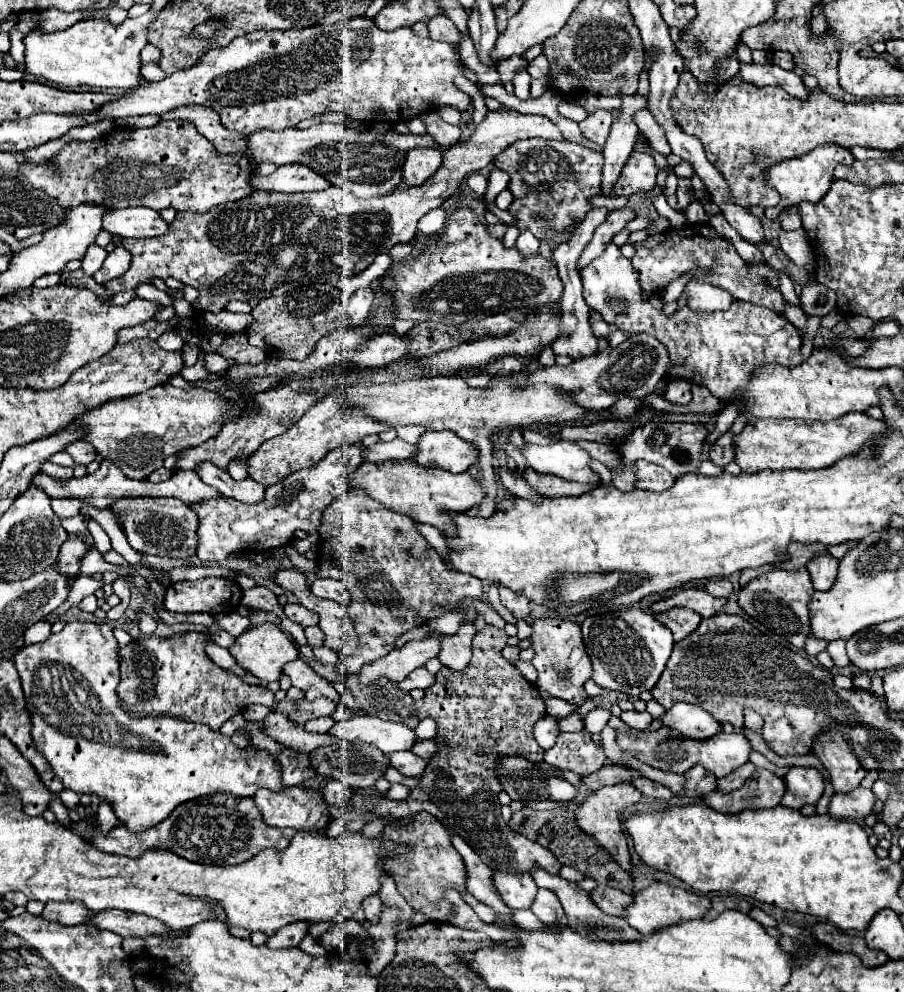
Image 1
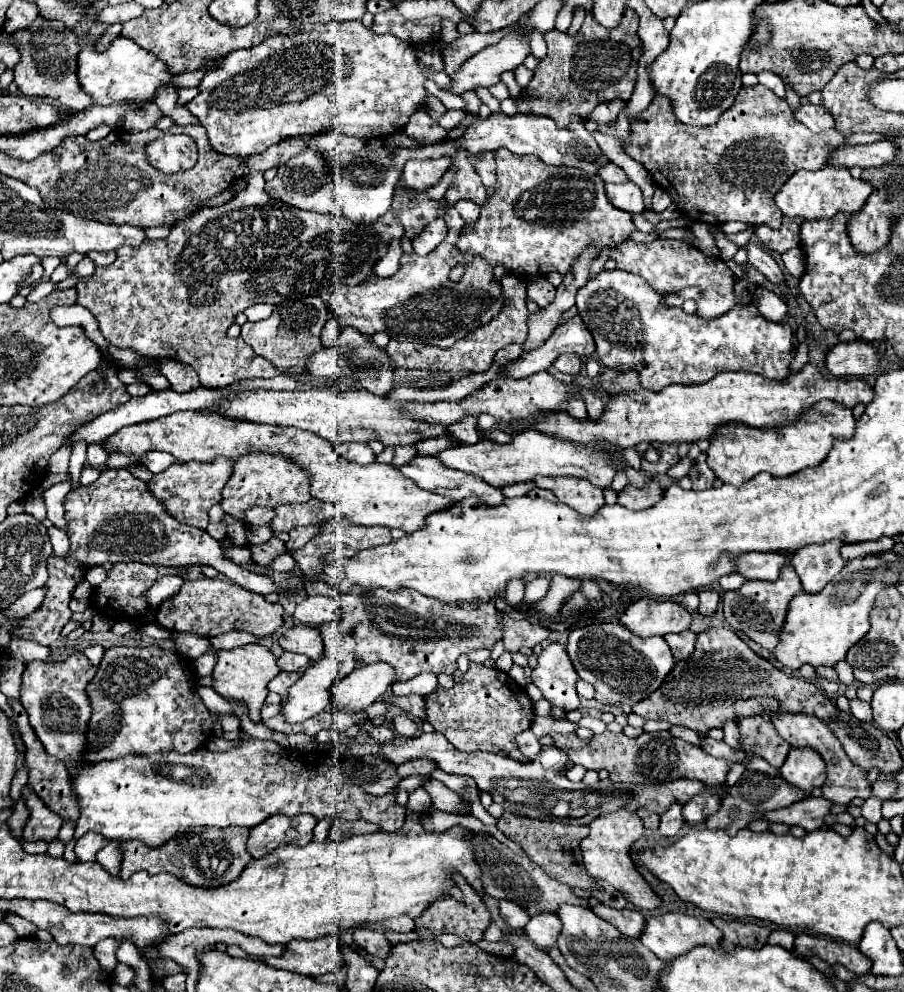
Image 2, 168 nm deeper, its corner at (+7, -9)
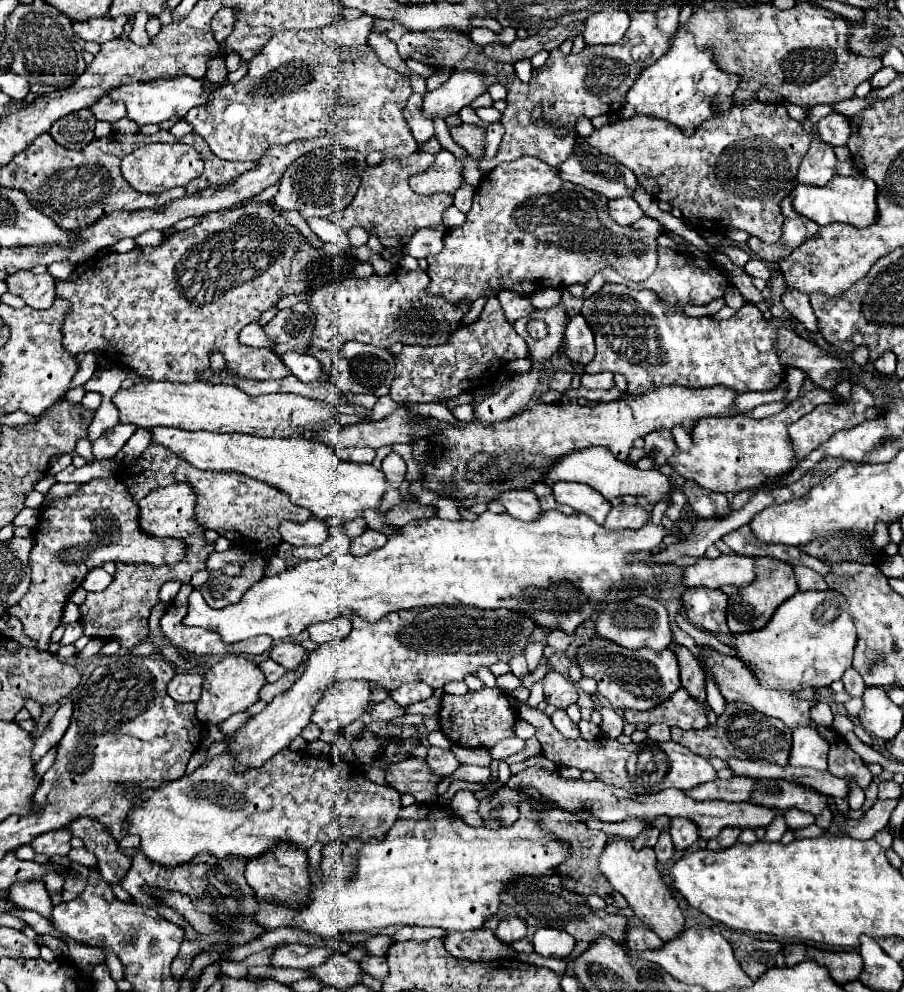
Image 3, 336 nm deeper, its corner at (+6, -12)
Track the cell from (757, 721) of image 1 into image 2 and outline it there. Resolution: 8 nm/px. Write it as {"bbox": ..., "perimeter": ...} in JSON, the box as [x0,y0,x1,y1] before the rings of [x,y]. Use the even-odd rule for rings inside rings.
{"bbox":[738,716,790,768],"perimeter":[[[764,716],[742,718],[738,722],[738,730],[740,730],[742,750],[756,754],[756,756],[762,756],[774,768],[780,768],[784,764],[788,750],[790,750],[790,744],[786,742],[786,746],[778,746],[780,744],[778,732],[774,730],[774,726],[768,718],[764,718]]]}

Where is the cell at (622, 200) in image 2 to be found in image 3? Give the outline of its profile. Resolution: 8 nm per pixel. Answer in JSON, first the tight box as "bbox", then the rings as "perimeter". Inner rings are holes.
{"bbox":[609,197,645,225],"perimeter":[[[619,197],[609,201],[609,215],[615,223],[619,225],[631,225],[637,219],[641,219],[645,213],[643,209],[635,203],[633,197]]]}

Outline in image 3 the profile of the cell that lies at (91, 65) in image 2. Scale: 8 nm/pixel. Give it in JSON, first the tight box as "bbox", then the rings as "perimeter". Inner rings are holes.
{"bbox":[109,77,209,125],"perimeter":[[[163,77],[163,79],[147,81],[147,83],[129,81],[125,85],[119,85],[119,87],[111,89],[109,97],[123,101],[125,107],[127,107],[127,117],[131,121],[135,121],[137,125],[145,125],[145,123],[161,123],[161,121],[165,121],[173,115],[185,117],[185,113],[191,107],[207,103],[209,93],[203,91],[203,81],[195,81],[191,77],[171,77],[171,79]]]}

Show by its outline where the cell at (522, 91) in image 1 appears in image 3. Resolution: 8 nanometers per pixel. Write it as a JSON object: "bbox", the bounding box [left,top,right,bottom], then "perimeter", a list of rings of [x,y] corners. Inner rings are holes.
{"bbox":[373,19,513,77],"perimeter":[[[375,19],[373,31],[387,35],[399,49],[399,55],[403,59],[415,59],[421,61],[425,65],[431,65],[435,69],[439,67],[451,67],[451,69],[479,69],[497,77],[513,77],[513,65],[509,63],[499,63],[499,61],[491,61],[487,57],[483,57],[481,47],[475,45],[467,33],[459,33],[453,29],[435,29],[435,31],[407,31],[405,27],[401,27],[395,21],[385,21],[385,19]]]}

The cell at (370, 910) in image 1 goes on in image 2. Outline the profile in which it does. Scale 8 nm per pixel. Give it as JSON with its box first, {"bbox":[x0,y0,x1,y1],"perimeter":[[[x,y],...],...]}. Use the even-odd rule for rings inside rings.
{"bbox":[354,928,390,960],"perimeter":[[[372,928],[354,930],[354,944],[364,948],[370,956],[376,956],[376,958],[382,958],[382,960],[386,960],[388,952],[390,952],[390,944],[386,942],[384,932],[372,930]]]}

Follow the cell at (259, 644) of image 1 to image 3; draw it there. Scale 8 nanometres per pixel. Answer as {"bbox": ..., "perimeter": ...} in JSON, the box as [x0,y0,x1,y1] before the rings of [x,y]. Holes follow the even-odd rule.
{"bbox":[197,655,265,725],"perimeter":[[[225,655],[205,673],[201,699],[197,701],[197,719],[203,723],[219,725],[227,717],[239,711],[247,711],[255,701],[259,701],[259,689],[265,685],[265,675],[259,671],[255,661],[249,661],[241,655]]]}

